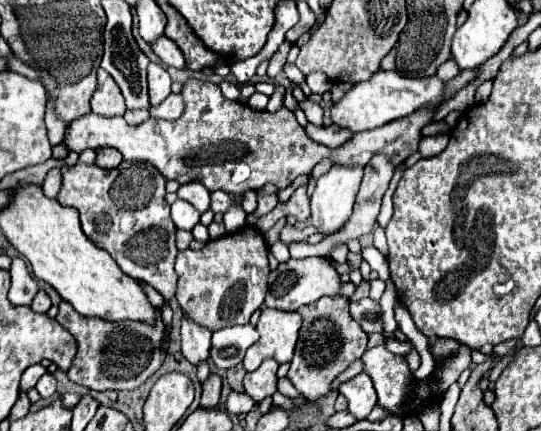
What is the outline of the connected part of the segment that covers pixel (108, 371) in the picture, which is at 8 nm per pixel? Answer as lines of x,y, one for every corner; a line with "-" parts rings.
61,301
57,323
65,327
75,343
77,355
67,371
69,379
91,391
131,391
141,387
165,361
169,333
161,319
161,309
155,309
155,323
143,321
107,321
99,317
79,315
71,303

